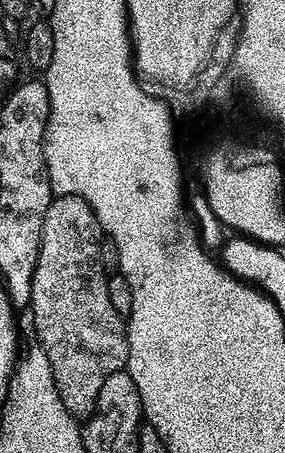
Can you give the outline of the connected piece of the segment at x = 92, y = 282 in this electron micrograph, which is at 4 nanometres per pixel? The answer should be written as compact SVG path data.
M54 197L48 211L42 217L40 251L36 259L36 271L32 275L32 295L28 312L34 316L36 344L48 355L52 367L54 386L64 403L64 407L76 419L85 419L93 413L100 387L104 379L113 373L121 373L128 359L128 335L126 321L112 307L108 296L108 276L102 266L102 246L104 234L92 207L79 197Z

